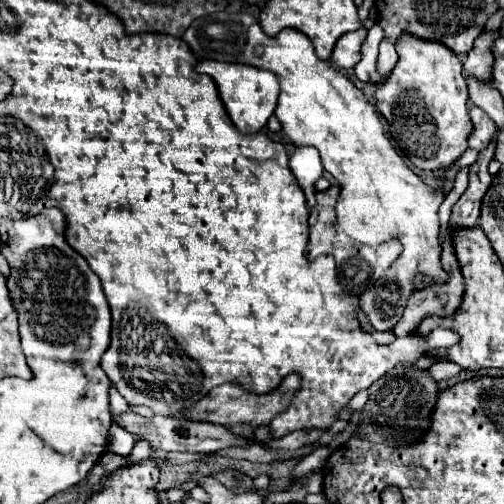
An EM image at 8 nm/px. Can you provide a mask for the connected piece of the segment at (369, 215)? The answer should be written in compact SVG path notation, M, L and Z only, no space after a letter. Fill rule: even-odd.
M218 14L212 22L228 22L232 26L244 28L244 34L230 34L228 40L222 40L218 36L210 36L208 32L202 30L200 18L190 24L190 28L184 32L182 40L196 52L200 60L222 60L222 62L240 62L240 64L250 64L262 70L270 70L276 74L278 84L280 84L280 100L276 108L276 118L282 124L282 136L294 142L296 146L314 146L320 156L324 168L340 182L340 200L336 204L336 216L338 216L338 226L342 232L346 232L350 238L362 242L362 244L380 244L388 238L398 238L404 246L404 252L398 256L398 260L390 266L388 276L396 278L400 282L400 298L408 298L412 290L422 288L412 284L414 274L428 274L428 286L444 282L448 274L440 266L440 244L438 244L438 206L442 204L444 196L440 196L434 188L426 186L408 166L406 166L398 150L390 144L390 140L384 134L382 122L372 108L372 104L364 98L362 90L354 86L352 80L348 80L344 74L336 72L328 60L322 60L316 56L314 46L306 34L294 28L284 28L276 38L268 36L260 24L250 18L250 16L234 16L230 18L228 14ZM260 46L264 52L260 56L254 54L254 48Z

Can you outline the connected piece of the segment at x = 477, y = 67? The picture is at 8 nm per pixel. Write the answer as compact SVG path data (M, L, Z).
M490 32L490 34L480 34L474 42L474 48L470 52L466 52L464 56L464 72L482 82L482 84L488 84L490 78L492 78L492 40L496 38L498 34L496 32Z

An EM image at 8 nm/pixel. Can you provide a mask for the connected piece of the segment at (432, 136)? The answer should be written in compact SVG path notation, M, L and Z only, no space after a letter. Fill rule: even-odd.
M404 32L396 42L396 52L400 56L398 64L386 78L386 82L380 84L376 92L376 108L386 118L390 136L398 144L400 152L416 166L424 170L440 170L448 168L460 154L468 148L466 138L472 130L470 116L468 116L468 86L466 78L462 74L462 62L460 58L446 48L442 42L418 38L410 32Z

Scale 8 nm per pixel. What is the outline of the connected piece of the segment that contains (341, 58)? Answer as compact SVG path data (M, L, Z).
M360 28L360 30L344 34L336 42L334 52L332 52L332 60L336 62L336 66L340 66L340 68L354 68L358 64L360 44L364 42L364 38L366 38L366 28Z

